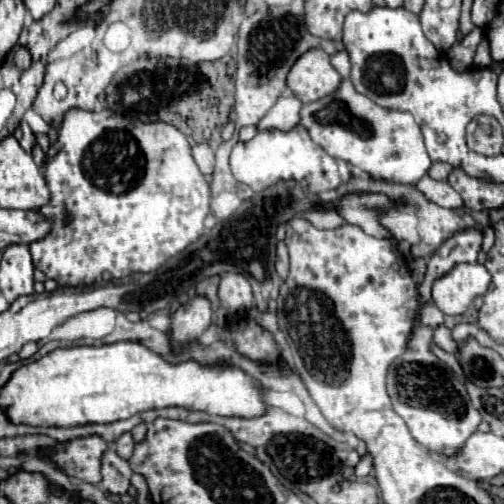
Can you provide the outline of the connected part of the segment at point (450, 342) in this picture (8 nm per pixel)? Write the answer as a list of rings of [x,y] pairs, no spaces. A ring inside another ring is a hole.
[[[438,327],[438,329],[436,329],[434,343],[436,343],[442,351],[446,351],[446,353],[456,353],[456,351],[458,351],[458,343],[452,339],[450,329],[446,329],[446,327]]]

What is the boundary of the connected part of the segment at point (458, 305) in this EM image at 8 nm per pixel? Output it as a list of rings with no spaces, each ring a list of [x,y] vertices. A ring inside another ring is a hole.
[[[458,263],[432,285],[432,299],[444,315],[464,313],[474,297],[486,295],[492,277],[480,263]]]

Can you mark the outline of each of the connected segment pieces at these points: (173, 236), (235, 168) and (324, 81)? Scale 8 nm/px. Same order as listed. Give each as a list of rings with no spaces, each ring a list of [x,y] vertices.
[[[70,109],[58,127],[58,139],[44,155],[42,173],[50,189],[50,201],[40,207],[40,213],[52,223],[52,229],[44,239],[30,243],[30,255],[34,267],[60,287],[92,285],[100,281],[104,271],[116,279],[156,271],[204,233],[210,187],[198,171],[188,139],[170,123],[132,121],[112,109],[98,113]]]
[[[300,125],[286,133],[278,129],[266,129],[260,131],[250,141],[244,143],[238,141],[230,155],[230,169],[240,183],[246,183],[254,191],[264,191],[264,187],[272,187],[272,183],[278,183],[280,179],[282,181],[306,179],[312,195],[336,189],[338,185],[346,183],[352,175],[344,161],[334,159],[322,147],[316,147],[316,143],[308,139],[308,131],[304,131],[304,127]]]
[[[310,49],[292,65],[286,83],[302,103],[310,103],[324,95],[332,95],[340,85],[340,79],[340,73],[330,65],[328,53]]]

